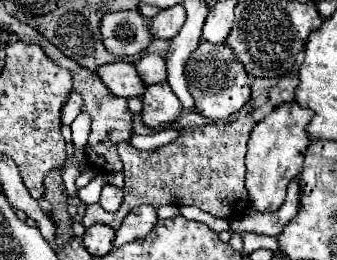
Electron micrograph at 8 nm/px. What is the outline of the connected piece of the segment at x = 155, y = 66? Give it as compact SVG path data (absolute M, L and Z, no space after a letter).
M144 55L140 61L136 61L134 67L144 85L162 83L166 79L166 65L160 55Z

